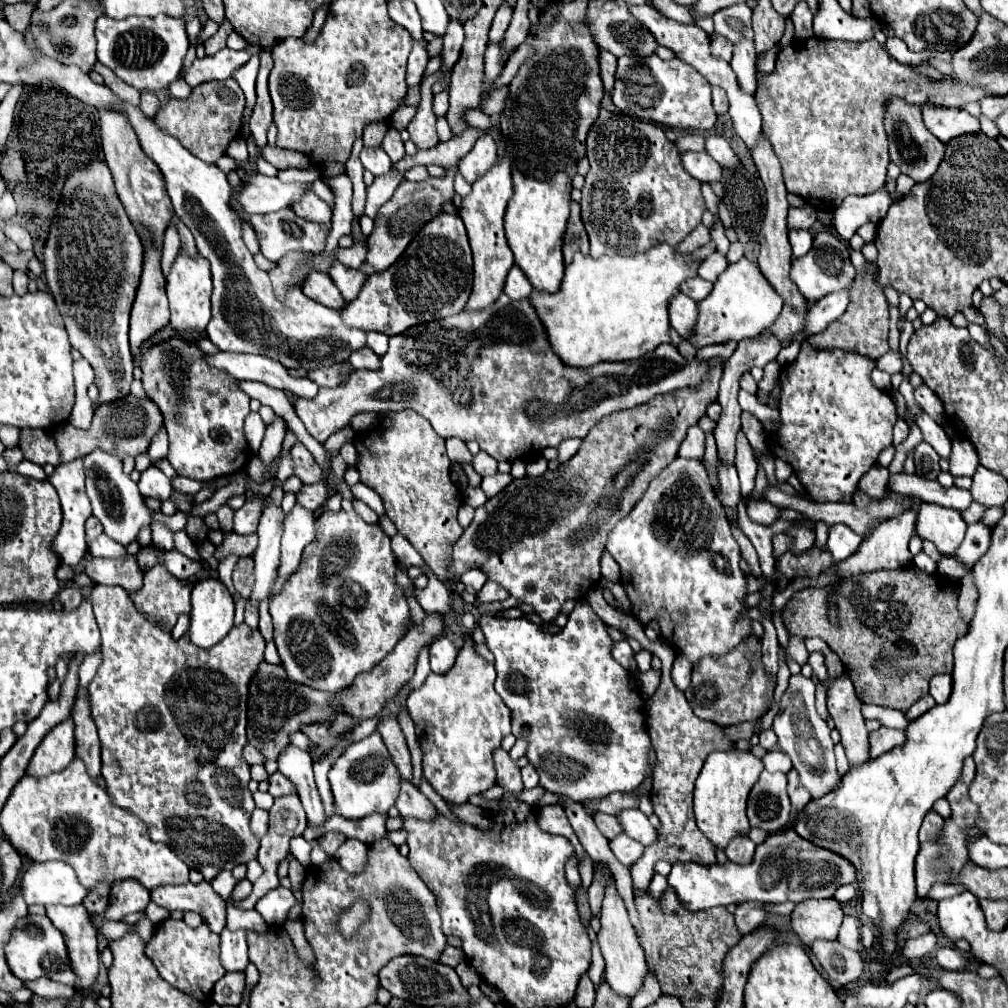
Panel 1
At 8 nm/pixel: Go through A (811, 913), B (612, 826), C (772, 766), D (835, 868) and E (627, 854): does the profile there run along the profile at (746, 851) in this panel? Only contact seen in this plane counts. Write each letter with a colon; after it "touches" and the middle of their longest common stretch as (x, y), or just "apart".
A: apart
B: apart
C: apart
D: touches (747, 862)
E: apart

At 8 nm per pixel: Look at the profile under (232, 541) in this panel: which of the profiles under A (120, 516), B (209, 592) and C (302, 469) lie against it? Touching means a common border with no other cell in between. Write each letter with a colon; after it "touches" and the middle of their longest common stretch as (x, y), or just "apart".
A: apart
B: apart
C: apart

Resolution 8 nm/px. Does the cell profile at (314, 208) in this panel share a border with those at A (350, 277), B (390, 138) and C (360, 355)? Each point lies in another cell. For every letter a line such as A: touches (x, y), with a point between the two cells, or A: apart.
A: apart
B: apart
C: apart

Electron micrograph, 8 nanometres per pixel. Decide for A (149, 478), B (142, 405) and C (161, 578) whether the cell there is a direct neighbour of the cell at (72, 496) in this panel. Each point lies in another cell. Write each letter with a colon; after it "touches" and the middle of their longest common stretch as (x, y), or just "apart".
A: apart
B: touches (71, 461)
C: apart

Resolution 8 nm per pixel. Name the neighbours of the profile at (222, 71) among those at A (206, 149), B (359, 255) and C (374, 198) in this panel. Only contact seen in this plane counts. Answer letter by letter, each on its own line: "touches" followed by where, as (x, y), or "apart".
A: touches (211, 80)
B: apart
C: apart

